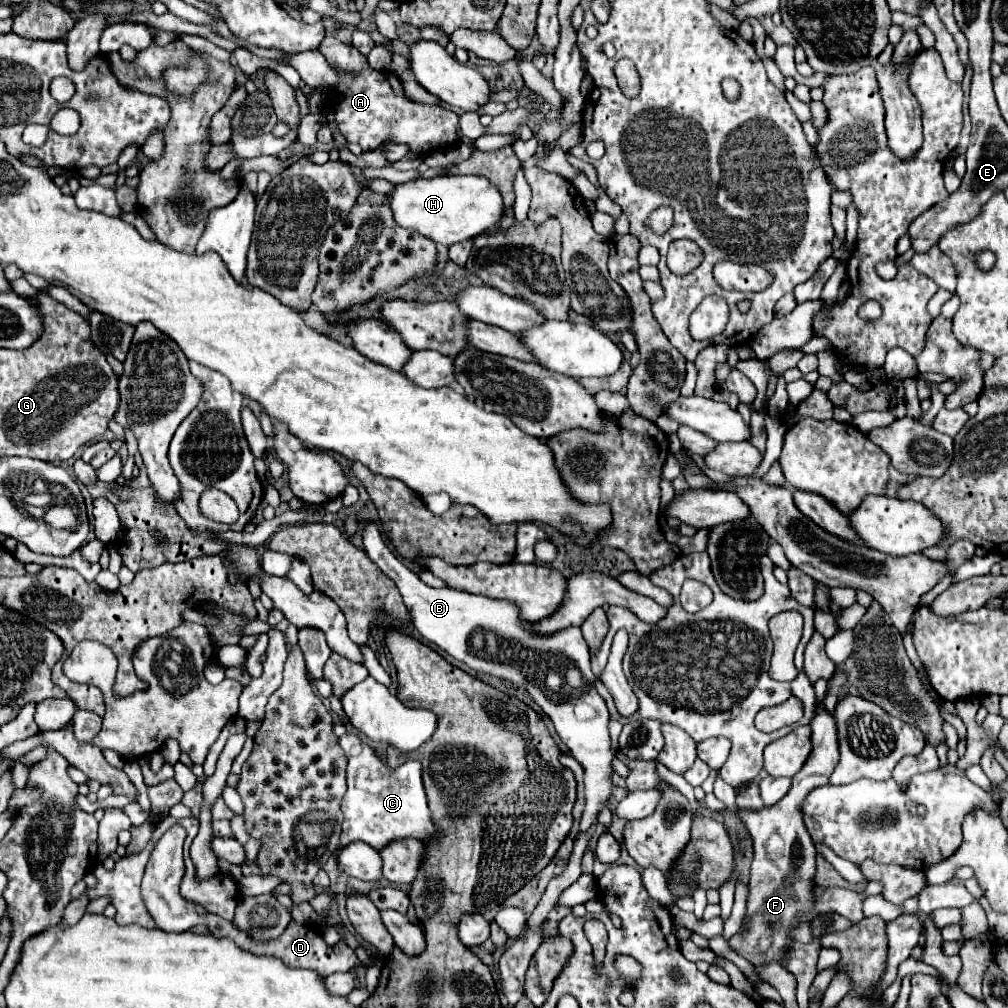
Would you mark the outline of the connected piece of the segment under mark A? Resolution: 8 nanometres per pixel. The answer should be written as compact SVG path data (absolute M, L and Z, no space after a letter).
M325 36L319 46L321 54L339 74L339 86L334 88L335 122L339 132L351 144L359 144L363 150L379 148L387 138L395 142L403 142L411 146L411 152L427 156L429 152L451 146L457 140L457 114L445 110L441 106L415 104L405 98L401 80L393 72L379 72L373 68L359 70L357 78L353 79L349 72L352 66L369 66L367 58L353 46L339 42L335 36Z

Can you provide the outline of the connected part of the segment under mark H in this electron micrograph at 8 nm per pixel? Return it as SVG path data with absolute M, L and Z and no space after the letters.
M443 174L437 178L409 180L393 186L393 190L387 194L387 204L401 228L417 230L421 236L445 246L465 242L485 232L501 218L503 212L499 190L489 180L479 176Z

